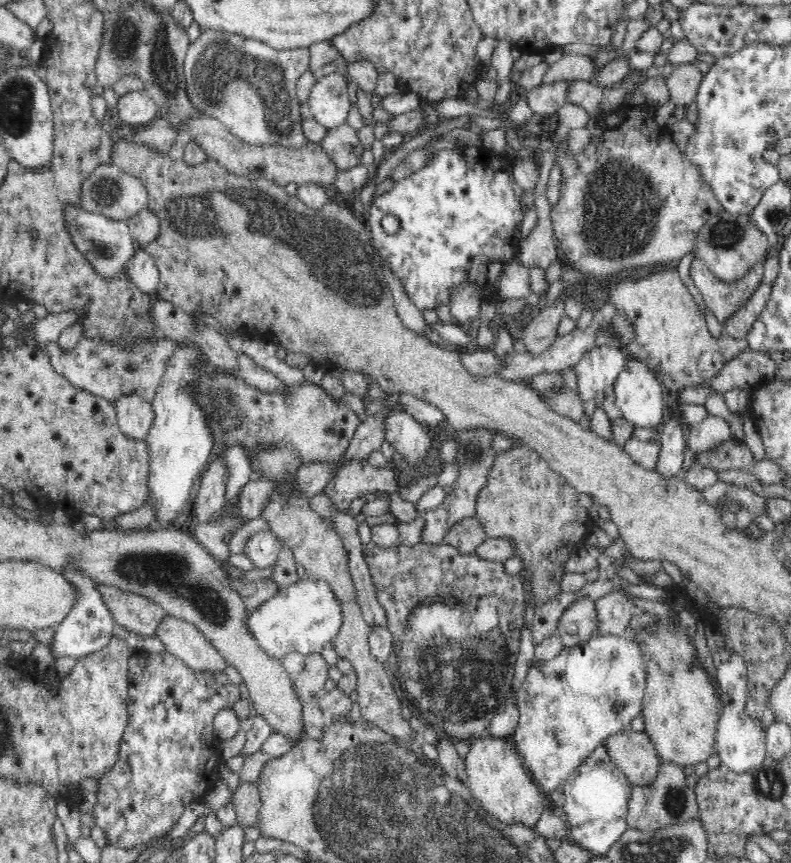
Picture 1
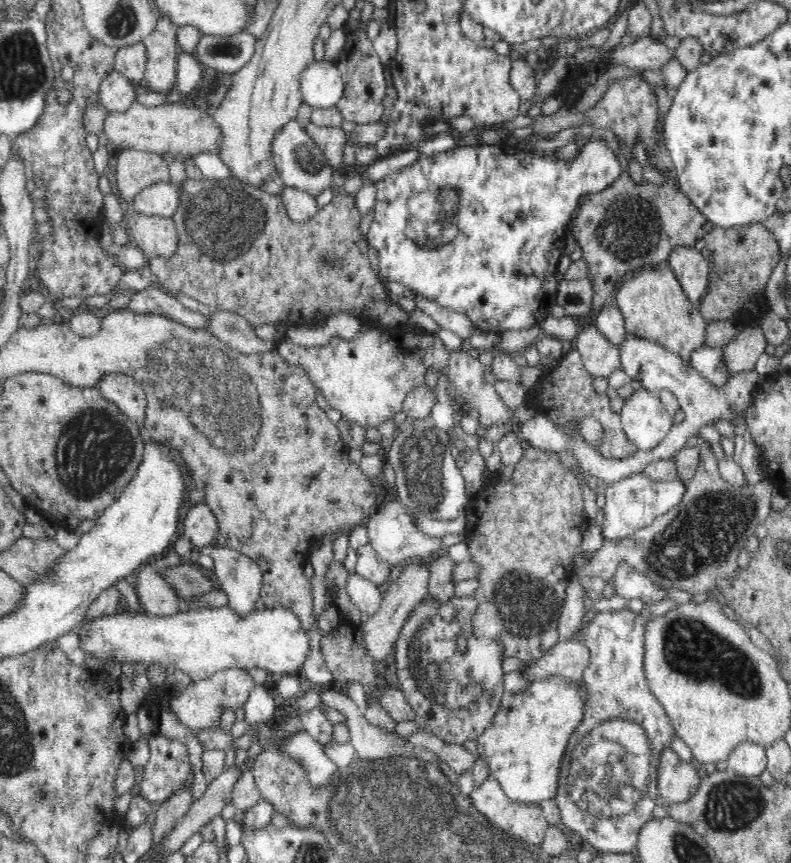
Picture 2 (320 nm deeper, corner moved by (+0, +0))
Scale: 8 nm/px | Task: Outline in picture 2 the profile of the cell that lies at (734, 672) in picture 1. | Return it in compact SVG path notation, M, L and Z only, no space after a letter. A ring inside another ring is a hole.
M751 743L735 747L727 761L731 774L760 779L767 769L768 756L765 747Z

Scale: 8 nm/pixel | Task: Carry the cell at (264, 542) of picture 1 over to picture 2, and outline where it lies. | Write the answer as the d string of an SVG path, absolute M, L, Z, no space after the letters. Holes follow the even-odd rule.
M212 545L193 547L191 554L194 557L203 554L213 558L214 568L212 572L218 577L218 585L222 587L227 596L228 603L226 606L230 607L234 613L245 616L256 608L256 601L261 596L263 576L258 563L254 562L254 559L243 555L236 549Z

